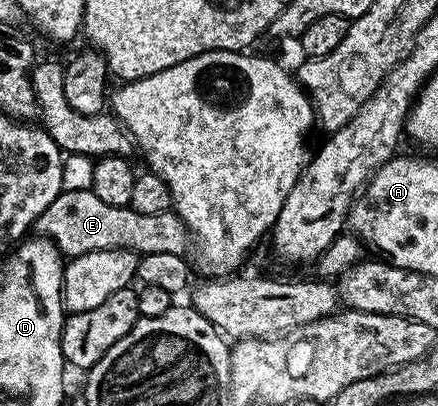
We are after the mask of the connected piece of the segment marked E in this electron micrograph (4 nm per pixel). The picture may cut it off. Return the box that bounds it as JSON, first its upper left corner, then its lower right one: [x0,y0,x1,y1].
[36,190,192,257]

